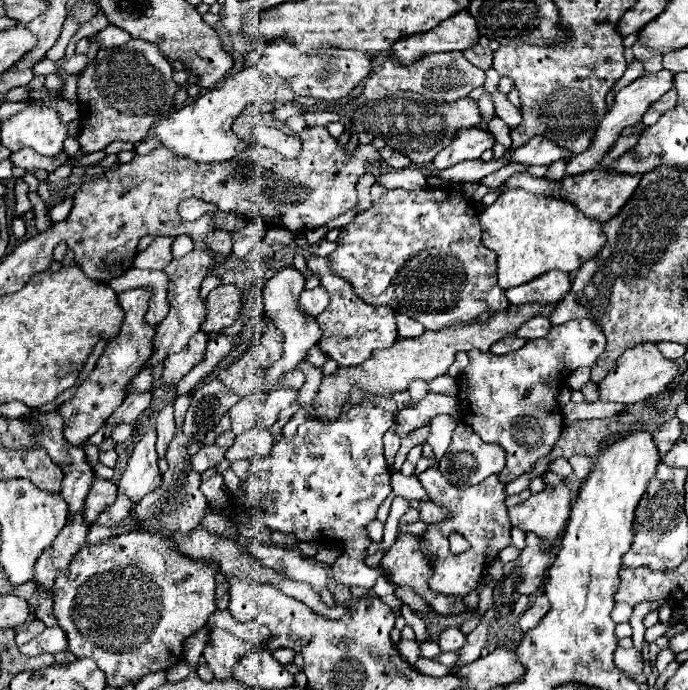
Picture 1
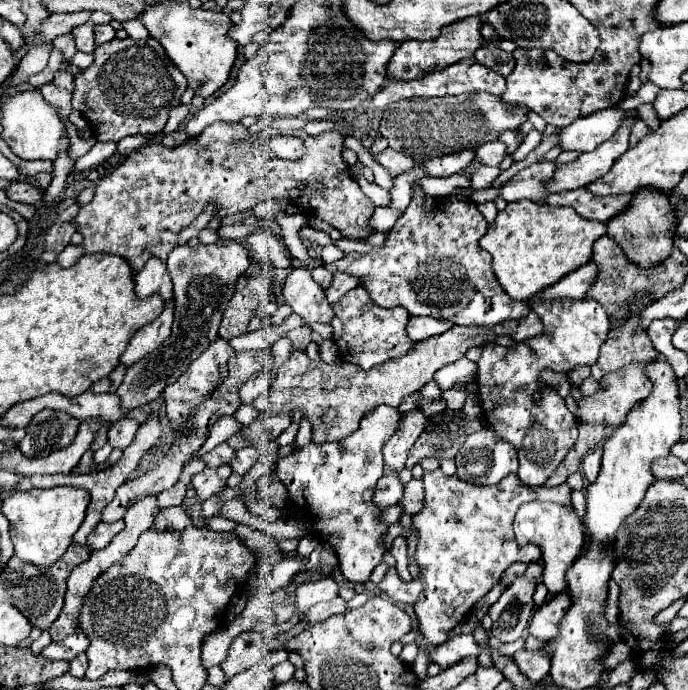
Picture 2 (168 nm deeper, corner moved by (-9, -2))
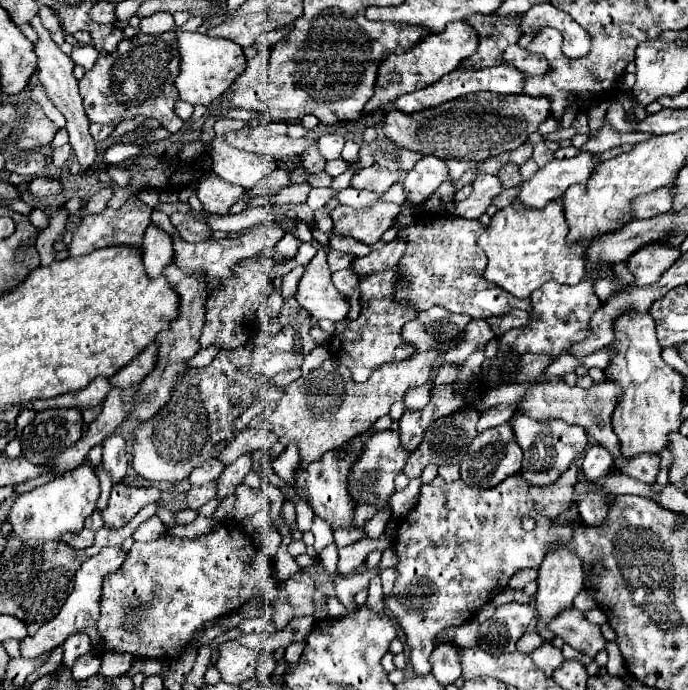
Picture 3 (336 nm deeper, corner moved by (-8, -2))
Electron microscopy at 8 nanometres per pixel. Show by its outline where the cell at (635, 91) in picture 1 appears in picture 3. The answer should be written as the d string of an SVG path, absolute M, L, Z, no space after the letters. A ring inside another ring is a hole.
M579 152L569 160L555 158L523 184L517 200L533 208L545 208L547 202L561 198L571 184L587 182L599 164L601 160L597 152Z

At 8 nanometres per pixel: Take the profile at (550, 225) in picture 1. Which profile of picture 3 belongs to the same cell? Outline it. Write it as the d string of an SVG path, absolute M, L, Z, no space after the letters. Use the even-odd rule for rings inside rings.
M515 200L491 218L491 224L477 240L479 248L483 248L489 258L483 272L485 278L517 298L529 298L533 290L549 280L557 280L561 284L581 282L585 276L585 246L581 242L567 244L567 232L569 226L561 202L553 200L539 210Z

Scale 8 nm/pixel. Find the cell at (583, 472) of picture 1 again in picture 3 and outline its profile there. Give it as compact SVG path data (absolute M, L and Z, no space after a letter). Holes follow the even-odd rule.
M593 444L587 448L583 456L583 474L589 482L597 482L599 478L609 474L609 468L613 464L613 456L599 444Z

